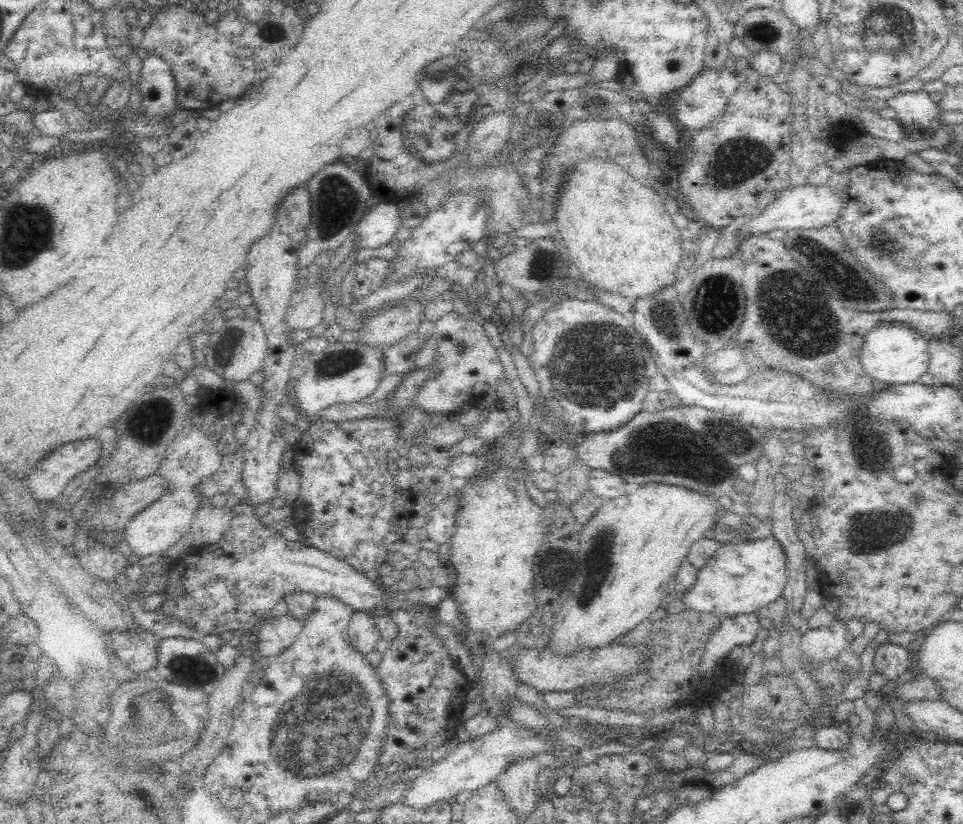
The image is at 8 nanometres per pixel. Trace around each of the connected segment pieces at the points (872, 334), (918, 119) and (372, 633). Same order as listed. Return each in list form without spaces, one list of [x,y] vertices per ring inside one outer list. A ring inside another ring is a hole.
[[[894,322],[879,323],[866,333],[859,354],[860,365],[864,372],[877,382],[888,385],[896,383],[920,382],[922,374],[928,370],[927,340],[915,329]]]
[[[923,91],[902,92],[887,102],[887,113],[892,114],[898,122],[918,128],[930,126],[930,122],[938,117],[938,110],[937,97]]]
[[[358,611],[354,612],[351,618],[348,635],[355,651],[365,655],[371,650],[376,650],[382,640],[376,624],[372,621],[372,616]]]

